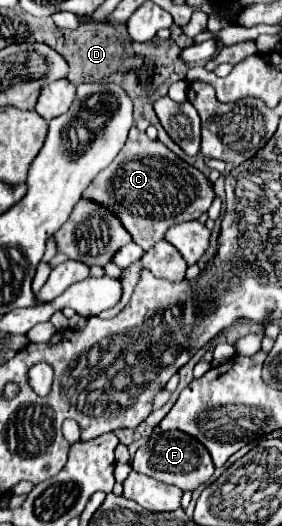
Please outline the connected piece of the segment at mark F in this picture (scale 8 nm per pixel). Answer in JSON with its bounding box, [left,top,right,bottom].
[131,429,215,491]

